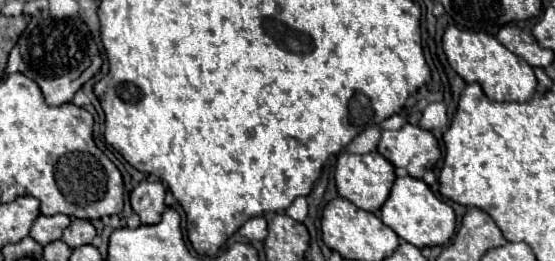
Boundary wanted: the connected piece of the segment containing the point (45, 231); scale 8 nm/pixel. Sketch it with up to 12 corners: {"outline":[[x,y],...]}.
{"outline":[[39,215],[31,237],[47,245],[61,239],[71,223],[67,215]]}

